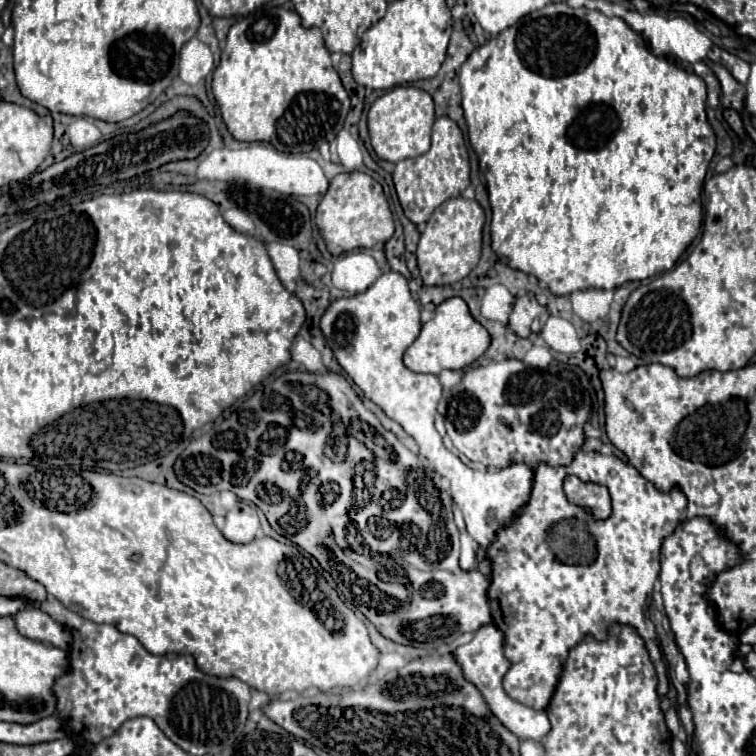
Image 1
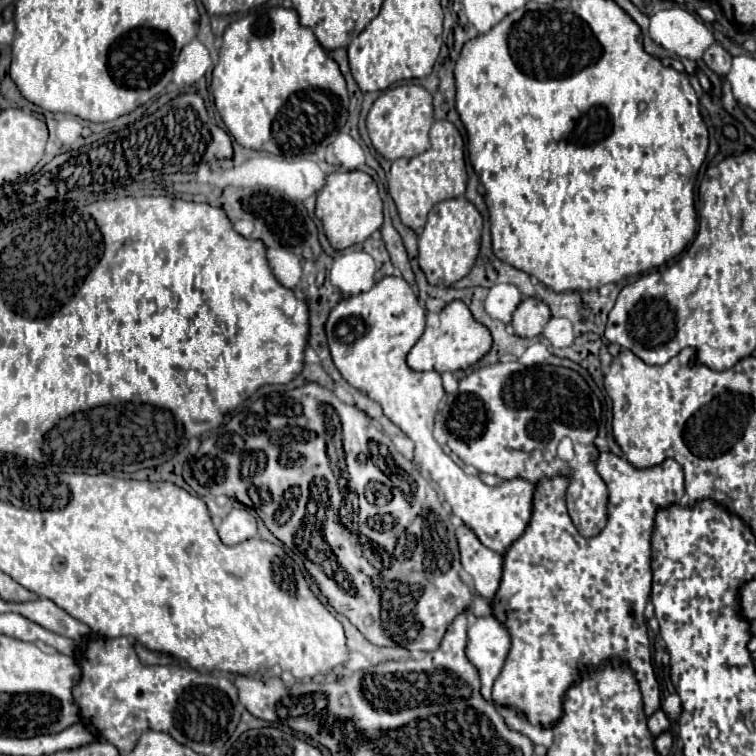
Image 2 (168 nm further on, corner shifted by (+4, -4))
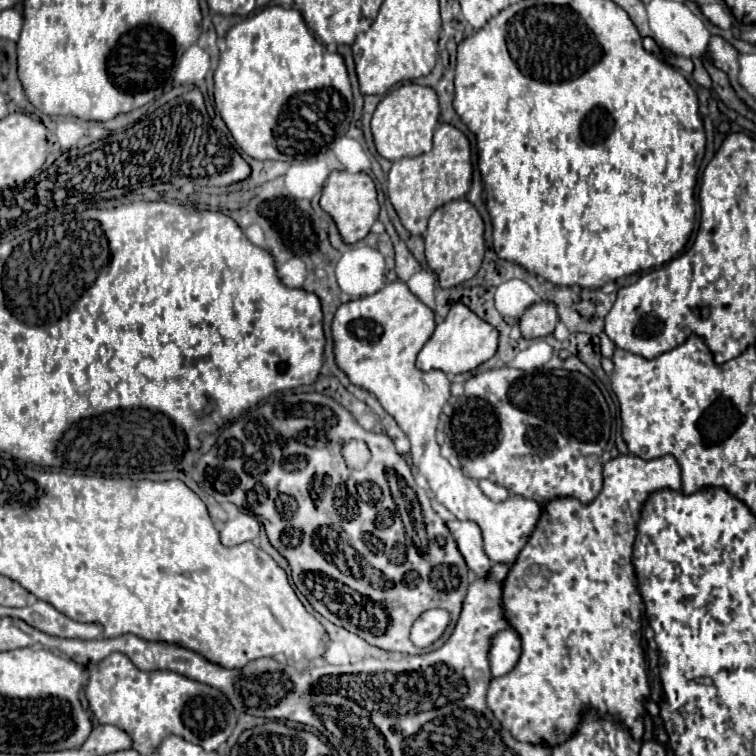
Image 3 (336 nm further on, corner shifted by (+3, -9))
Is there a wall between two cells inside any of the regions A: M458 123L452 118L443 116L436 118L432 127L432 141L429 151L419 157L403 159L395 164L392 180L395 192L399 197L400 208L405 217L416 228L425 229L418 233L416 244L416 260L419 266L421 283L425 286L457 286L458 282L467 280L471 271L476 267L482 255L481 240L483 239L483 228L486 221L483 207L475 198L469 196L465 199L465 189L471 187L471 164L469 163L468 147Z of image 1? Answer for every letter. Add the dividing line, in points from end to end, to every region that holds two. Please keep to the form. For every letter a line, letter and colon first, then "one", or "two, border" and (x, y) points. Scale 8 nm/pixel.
A: two, border (464, 195), (447, 198), (422, 225)

